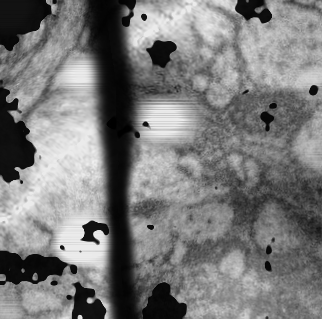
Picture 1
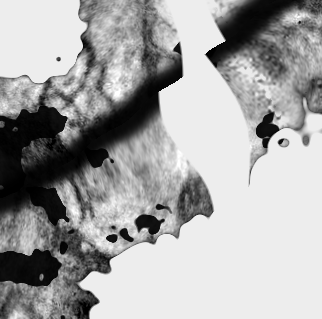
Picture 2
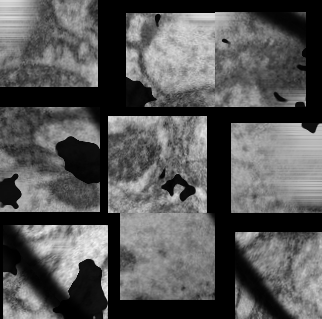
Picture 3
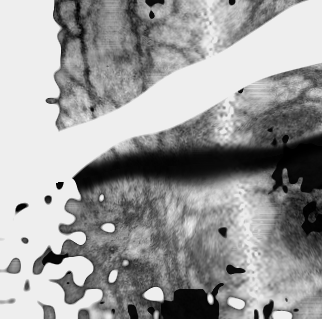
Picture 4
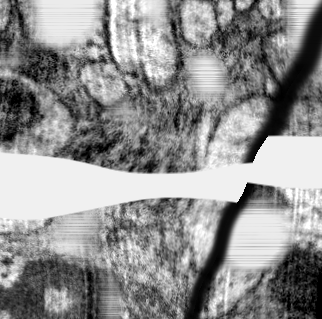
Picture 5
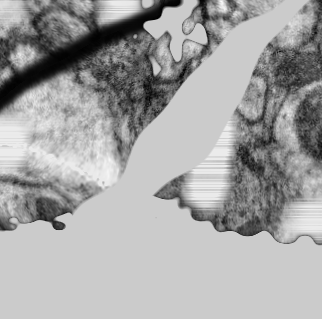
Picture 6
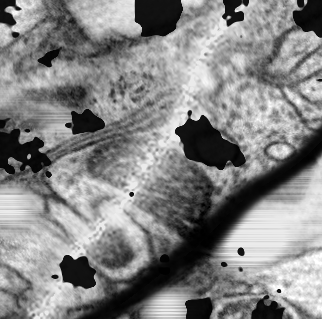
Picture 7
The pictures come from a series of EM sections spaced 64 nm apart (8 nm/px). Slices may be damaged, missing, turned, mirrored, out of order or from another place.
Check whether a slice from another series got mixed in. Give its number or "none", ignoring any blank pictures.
7

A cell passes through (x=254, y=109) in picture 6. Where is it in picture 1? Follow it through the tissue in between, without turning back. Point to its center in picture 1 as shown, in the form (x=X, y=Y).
(x=224, y=87)

